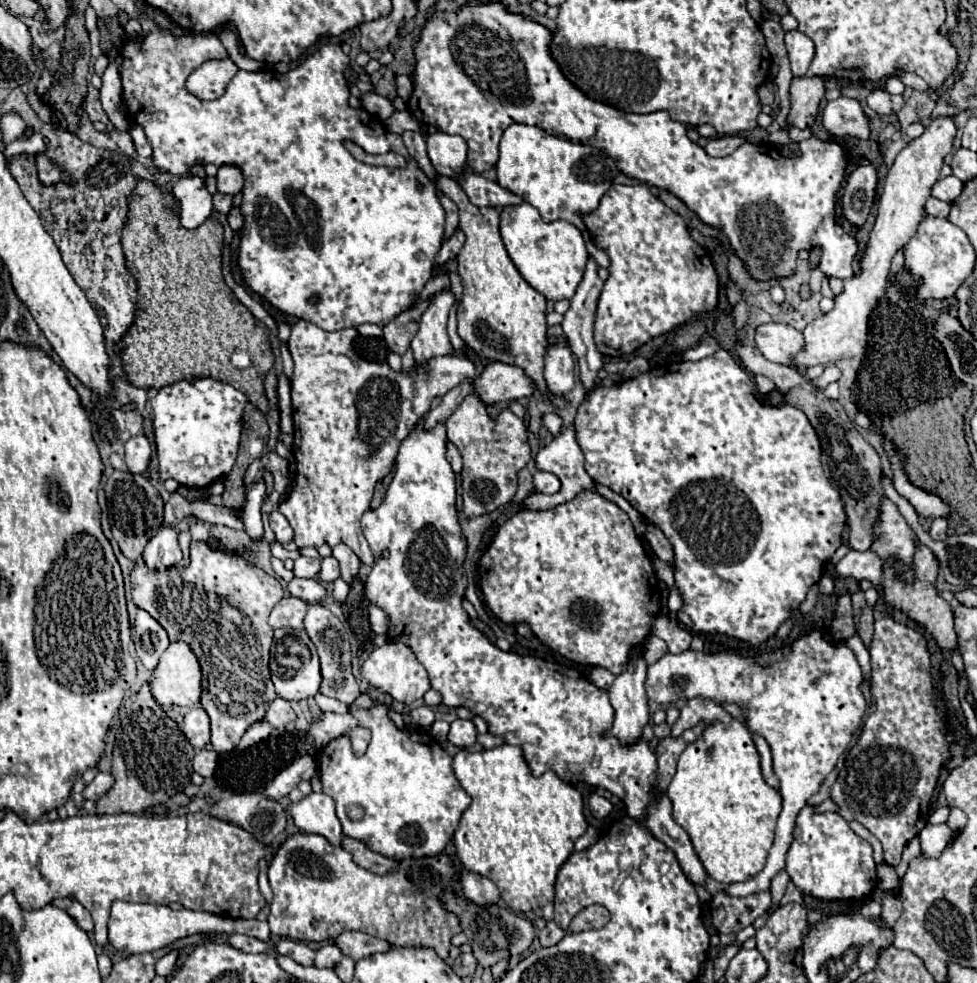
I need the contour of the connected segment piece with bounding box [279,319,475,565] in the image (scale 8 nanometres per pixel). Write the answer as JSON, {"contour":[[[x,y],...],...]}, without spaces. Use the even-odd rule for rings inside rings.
{"contour":[[[299,319],[291,329],[289,351],[295,359],[295,381],[291,383],[291,397],[295,419],[293,455],[297,461],[297,485],[289,499],[281,503],[279,511],[291,523],[299,549],[321,547],[323,541],[327,541],[331,547],[345,543],[357,553],[361,563],[375,565],[375,555],[371,553],[371,547],[367,545],[367,539],[361,531],[361,515],[369,509],[373,487],[391,471],[401,441],[415,427],[419,417],[427,415],[431,399],[445,395],[449,389],[471,379],[475,375],[475,365],[463,357],[447,355],[431,359],[425,367],[415,367],[411,375],[395,373],[387,363],[369,363],[357,357],[351,347],[355,335],[355,329],[327,333],[303,319]]]}

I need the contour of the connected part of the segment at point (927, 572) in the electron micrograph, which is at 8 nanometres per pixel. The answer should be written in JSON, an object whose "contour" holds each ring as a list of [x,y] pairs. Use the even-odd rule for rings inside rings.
{"contour":[[[917,545],[917,553],[913,559],[913,567],[915,567],[915,581],[913,583],[899,583],[895,581],[895,571],[891,567],[887,567],[887,571],[883,573],[883,589],[885,589],[885,603],[887,605],[897,605],[903,607],[903,613],[917,621],[931,637],[935,637],[939,647],[945,647],[947,651],[953,651],[957,647],[957,635],[953,629],[953,613],[949,603],[937,593],[935,589],[935,577],[937,577],[937,559],[933,555],[933,551],[925,545]]]}

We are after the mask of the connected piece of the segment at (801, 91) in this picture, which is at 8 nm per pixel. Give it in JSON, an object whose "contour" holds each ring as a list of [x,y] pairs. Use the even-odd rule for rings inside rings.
{"contour":[[[797,77],[791,81],[789,101],[791,109],[787,121],[797,129],[807,129],[815,123],[819,101],[825,93],[823,81],[819,77]]]}

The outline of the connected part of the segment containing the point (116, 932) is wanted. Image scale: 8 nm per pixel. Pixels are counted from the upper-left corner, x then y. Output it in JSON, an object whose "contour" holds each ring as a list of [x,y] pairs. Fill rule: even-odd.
{"contour":[[[113,901],[111,905],[111,915],[109,915],[109,943],[119,951],[119,953],[151,953],[155,949],[167,947],[177,939],[183,939],[193,933],[243,933],[251,935],[263,941],[271,939],[271,931],[267,921],[255,921],[255,919],[227,919],[219,917],[213,913],[205,911],[173,911],[171,907],[165,905],[149,905],[149,903],[127,903],[127,901]]]}

